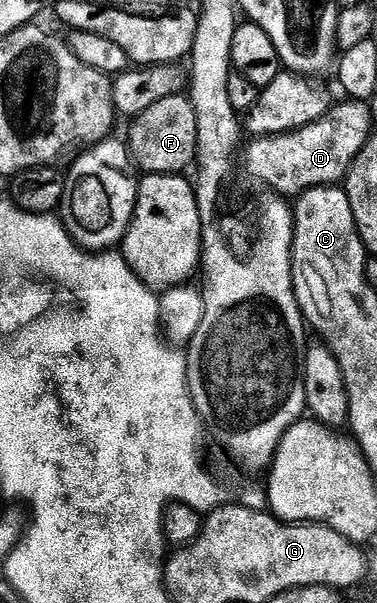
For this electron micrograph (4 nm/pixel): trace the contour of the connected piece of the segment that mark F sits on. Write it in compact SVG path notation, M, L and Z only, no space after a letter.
M173 95L154 102L131 122L132 130L126 136L130 157L144 168L145 174L180 175L193 168L198 143L198 120L187 96Z

